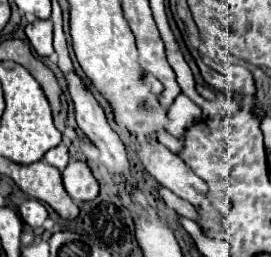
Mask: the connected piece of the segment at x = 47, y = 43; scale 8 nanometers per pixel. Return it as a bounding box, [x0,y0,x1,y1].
[26,19,52,57]

